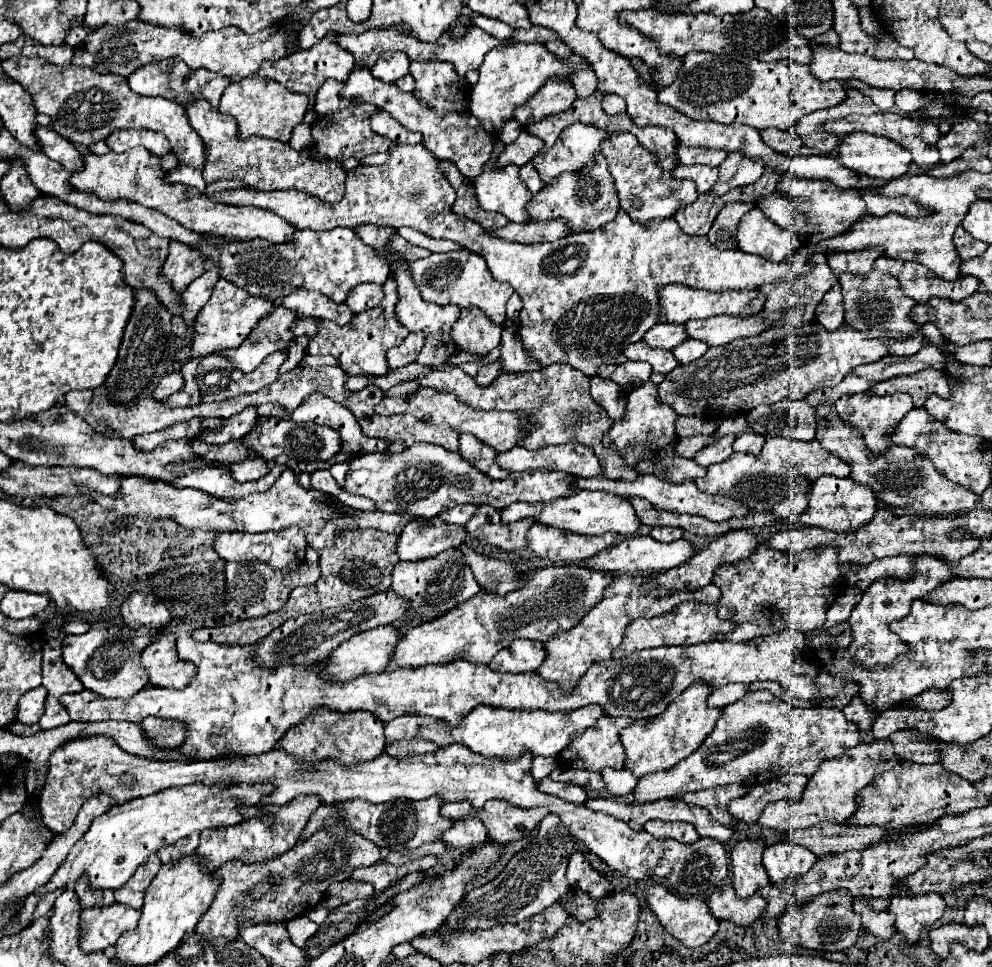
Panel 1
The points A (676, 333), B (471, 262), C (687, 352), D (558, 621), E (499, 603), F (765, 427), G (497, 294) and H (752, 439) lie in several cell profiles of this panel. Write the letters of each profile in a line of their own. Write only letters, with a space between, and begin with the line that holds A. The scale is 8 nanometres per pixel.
A
B G
C
D E
F
H

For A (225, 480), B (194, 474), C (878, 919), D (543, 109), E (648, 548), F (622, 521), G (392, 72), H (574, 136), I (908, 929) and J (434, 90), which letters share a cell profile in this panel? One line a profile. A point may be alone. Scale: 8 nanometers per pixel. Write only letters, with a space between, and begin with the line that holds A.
A B
C
D
E
F
G
H
I
J

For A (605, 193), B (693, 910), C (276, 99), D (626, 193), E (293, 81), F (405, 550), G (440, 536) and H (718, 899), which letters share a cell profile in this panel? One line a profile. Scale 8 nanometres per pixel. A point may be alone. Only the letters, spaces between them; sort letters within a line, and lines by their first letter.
A
B
C
D
E
F G
H

